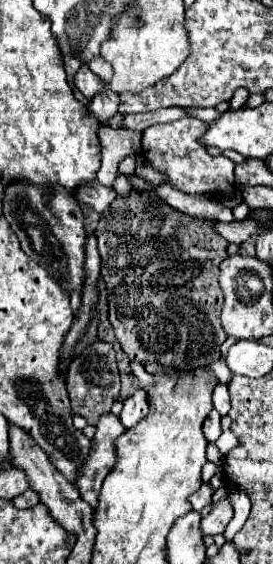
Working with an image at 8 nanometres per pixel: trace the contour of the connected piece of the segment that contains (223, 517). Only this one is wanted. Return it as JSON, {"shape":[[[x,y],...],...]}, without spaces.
{"shape":[[[222,499],[220,503],[214,505],[214,509],[202,519],[200,523],[200,529],[202,529],[202,535],[218,535],[218,533],[224,533],[226,525],[230,523],[232,519],[232,507],[226,499]]]}

